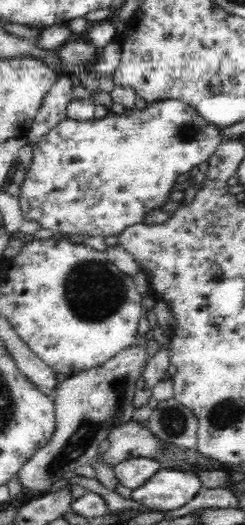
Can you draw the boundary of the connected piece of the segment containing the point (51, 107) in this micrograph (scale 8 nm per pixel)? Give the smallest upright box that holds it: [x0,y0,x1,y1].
[25,76,73,143]

